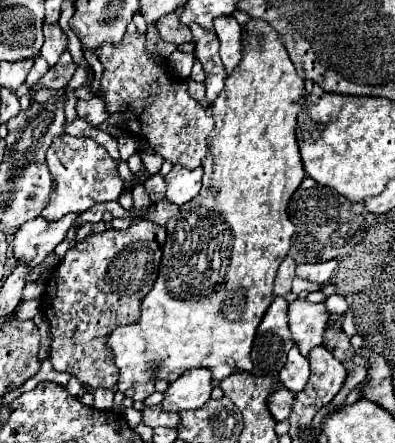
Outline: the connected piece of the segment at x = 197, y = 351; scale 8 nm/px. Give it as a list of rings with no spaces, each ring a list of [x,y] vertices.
[[[250,20],[246,24],[248,30],[248,44],[242,44],[242,60],[240,64],[232,70],[232,74],[226,76],[226,86],[220,92],[220,96],[216,98],[214,106],[212,106],[212,118],[214,118],[214,130],[212,134],[208,134],[208,156],[202,162],[204,168],[204,176],[202,176],[202,190],[196,198],[192,198],[190,202],[186,202],[184,206],[180,206],[180,212],[168,220],[166,224],[166,244],[164,244],[164,252],[162,252],[162,262],[160,262],[160,270],[158,270],[158,278],[154,282],[154,288],[150,290],[150,294],[144,296],[142,304],[140,304],[140,320],[128,326],[120,326],[116,330],[112,330],[112,334],[108,336],[108,346],[114,352],[114,360],[116,366],[120,370],[120,378],[118,378],[118,390],[126,392],[128,388],[132,388],[134,382],[146,382],[150,378],[154,380],[176,380],[184,370],[190,368],[200,368],[206,366],[212,370],[214,380],[224,380],[226,376],[230,376],[234,370],[244,370],[250,372],[252,370],[252,360],[250,360],[250,350],[252,350],[252,342],[254,342],[254,334],[256,328],[264,316],[264,312],[268,310],[270,302],[274,300],[272,294],[272,282],[276,276],[276,270],[280,266],[280,262],[286,258],[286,252],[290,248],[290,238],[294,234],[294,224],[290,222],[288,214],[286,214],[286,206],[290,196],[294,194],[296,186],[306,178],[306,172],[302,168],[302,160],[300,160],[300,152],[298,152],[298,144],[296,144],[296,116],[300,112],[300,104],[298,100],[304,98],[304,80],[296,74],[294,64],[290,62],[284,44],[280,44],[278,34],[264,24],[262,20]]]

